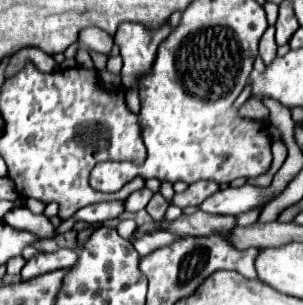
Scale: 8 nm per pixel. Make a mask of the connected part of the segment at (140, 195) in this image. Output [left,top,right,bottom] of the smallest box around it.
[124,188,152,212]

